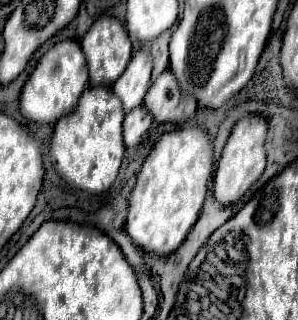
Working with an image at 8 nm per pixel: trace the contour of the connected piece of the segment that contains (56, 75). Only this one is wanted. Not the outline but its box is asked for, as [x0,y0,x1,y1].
[19,40,87,124]

